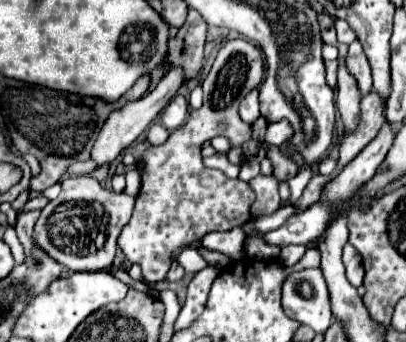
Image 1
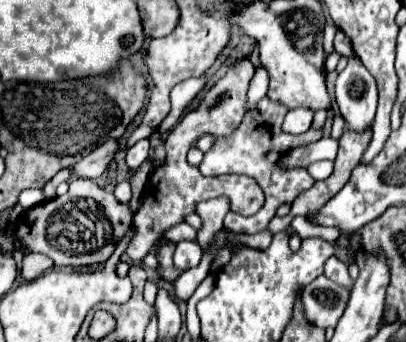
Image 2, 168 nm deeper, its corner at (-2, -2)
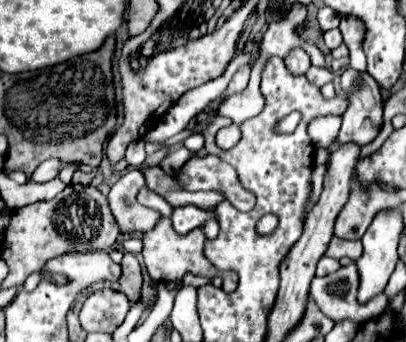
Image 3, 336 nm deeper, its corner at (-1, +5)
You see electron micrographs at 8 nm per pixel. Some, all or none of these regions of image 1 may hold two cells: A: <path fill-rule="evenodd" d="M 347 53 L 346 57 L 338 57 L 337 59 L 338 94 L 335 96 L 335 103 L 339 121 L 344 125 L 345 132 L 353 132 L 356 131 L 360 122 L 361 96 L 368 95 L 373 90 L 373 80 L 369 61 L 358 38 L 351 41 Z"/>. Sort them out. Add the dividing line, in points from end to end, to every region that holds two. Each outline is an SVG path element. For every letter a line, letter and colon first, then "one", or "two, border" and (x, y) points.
A: two, border (346, 57), (345, 65), (354, 77), (357, 89), (361, 95)

